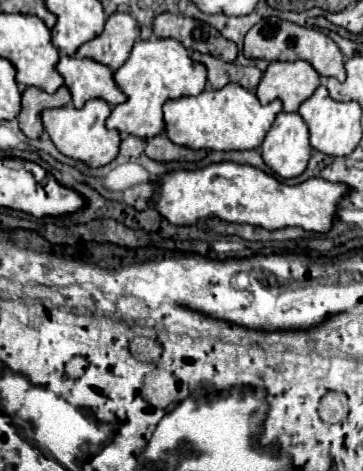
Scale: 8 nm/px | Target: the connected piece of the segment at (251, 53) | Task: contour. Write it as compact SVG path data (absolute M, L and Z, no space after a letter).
M260 20L258 24L254 24L250 28L250 32L246 34L246 40L244 40L244 56L246 58L252 58L252 60L258 60L258 58L264 58L264 60L288 60L288 62L294 62L294 60L306 60L308 64L312 64L316 68L316 72L320 76L334 76L338 78L340 82L346 80L346 70L344 70L344 54L340 52L340 48L334 44L334 40L330 40L326 34L314 30L314 28L304 28L304 26L298 26L298 24L292 24L288 20Z

